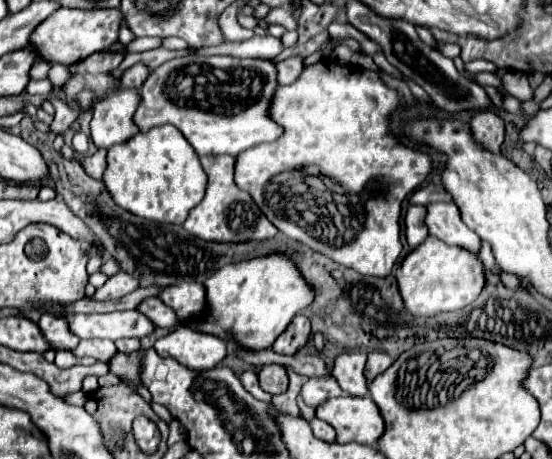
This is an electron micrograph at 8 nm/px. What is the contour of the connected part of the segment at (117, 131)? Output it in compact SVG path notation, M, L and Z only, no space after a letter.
M122 90L122 94L110 94L92 110L92 142L96 148L110 148L126 142L138 128L134 126L134 110L138 110L138 90Z

